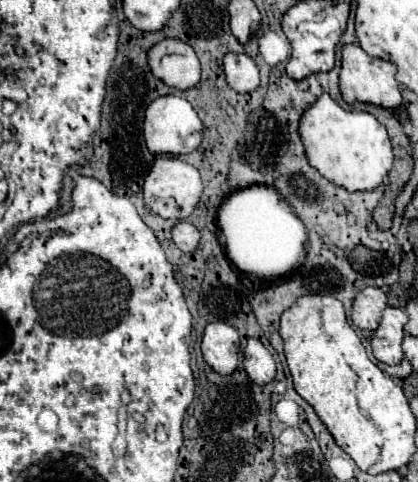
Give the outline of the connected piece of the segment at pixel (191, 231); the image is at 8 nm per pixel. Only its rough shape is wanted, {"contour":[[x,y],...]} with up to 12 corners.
{"contour":[[188,221],[172,227],[172,241],[182,251],[196,251],[200,233]]}

